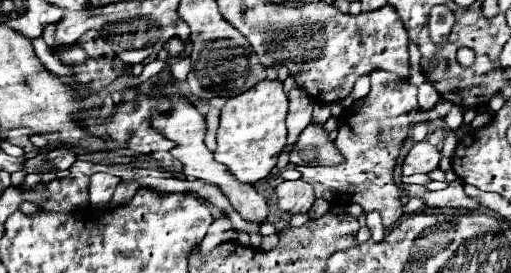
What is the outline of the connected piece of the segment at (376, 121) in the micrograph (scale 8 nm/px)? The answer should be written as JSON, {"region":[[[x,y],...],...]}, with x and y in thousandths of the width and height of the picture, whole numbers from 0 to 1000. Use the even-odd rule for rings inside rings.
{"region":[[[732,256],[724,271],[724,286],[728,286],[728,322],[724,322],[720,352],[697,366],[685,396],[677,396],[669,425],[681,425],[681,432],[673,432],[661,462],[661,498],[658,498],[654,527],[665,549],[665,564],[673,571],[673,593],[661,608],[591,608],[583,630],[591,637],[591,659],[614,689],[618,725],[634,725],[654,747],[701,740],[712,762],[712,777],[740,769],[751,828],[767,835],[791,784],[787,747],[783,747],[783,696],[767,659],[767,615],[775,601],[783,527],[798,498],[798,469],[802,469],[802,454],[810,454],[810,418],[818,403],[814,315],[806,315],[802,300],[787,300],[783,278],[767,278],[763,264],[751,264],[751,256]]]}

